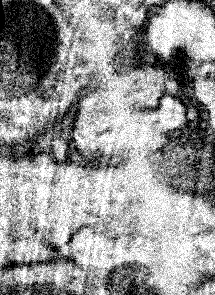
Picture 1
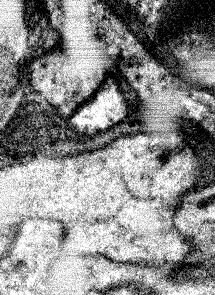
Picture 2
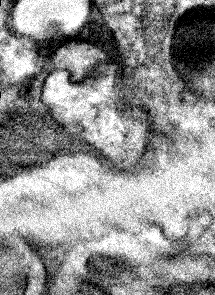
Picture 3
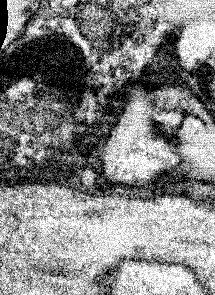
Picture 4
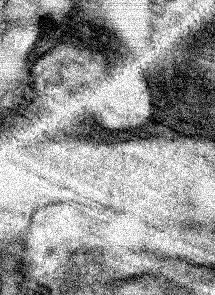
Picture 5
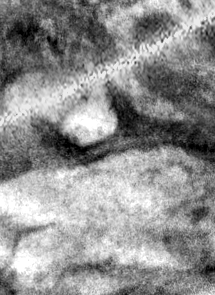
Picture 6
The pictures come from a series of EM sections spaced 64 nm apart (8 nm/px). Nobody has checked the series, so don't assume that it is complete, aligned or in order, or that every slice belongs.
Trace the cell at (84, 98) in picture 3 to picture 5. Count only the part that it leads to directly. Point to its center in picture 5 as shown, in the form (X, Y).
(122, 99)

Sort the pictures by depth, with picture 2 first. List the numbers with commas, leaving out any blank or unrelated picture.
2, 6, 5, 4, 1, 3

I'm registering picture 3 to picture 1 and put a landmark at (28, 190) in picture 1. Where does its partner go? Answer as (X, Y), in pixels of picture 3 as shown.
(206, 187)

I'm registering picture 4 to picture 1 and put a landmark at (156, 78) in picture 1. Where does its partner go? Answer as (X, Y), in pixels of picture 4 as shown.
(182, 94)

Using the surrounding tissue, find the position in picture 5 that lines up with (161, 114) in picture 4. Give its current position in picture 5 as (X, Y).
(82, 72)

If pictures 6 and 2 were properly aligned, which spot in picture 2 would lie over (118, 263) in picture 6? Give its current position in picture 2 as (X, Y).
(127, 249)

